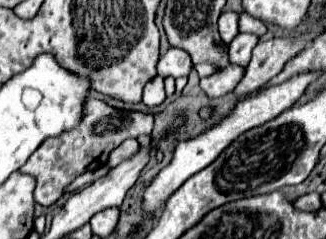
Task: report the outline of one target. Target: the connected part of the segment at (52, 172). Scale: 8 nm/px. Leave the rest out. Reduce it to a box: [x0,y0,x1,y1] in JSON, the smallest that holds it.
[21,98,153,206]

